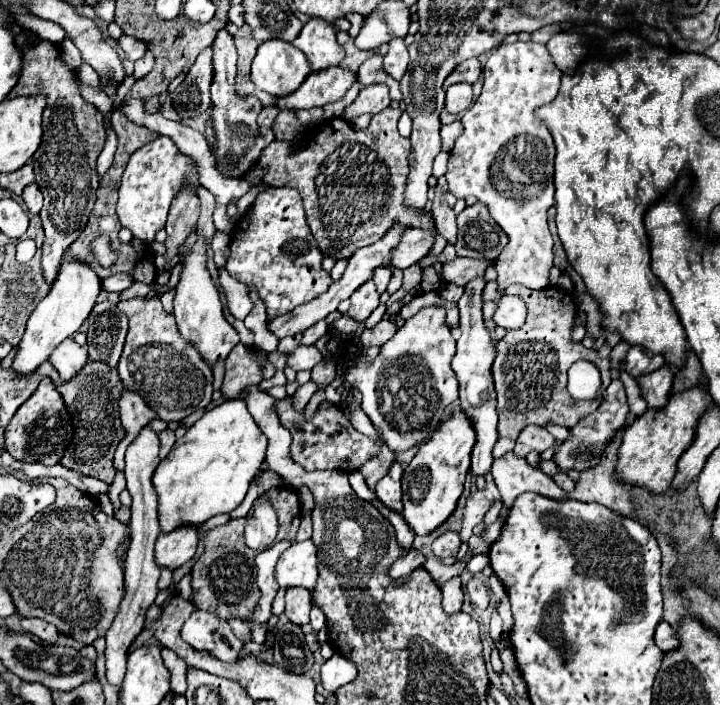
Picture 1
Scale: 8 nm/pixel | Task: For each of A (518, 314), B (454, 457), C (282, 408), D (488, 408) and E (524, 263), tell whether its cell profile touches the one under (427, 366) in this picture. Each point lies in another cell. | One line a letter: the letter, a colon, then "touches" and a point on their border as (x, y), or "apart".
A: apart
B: touches (431, 434)
C: touches (382, 437)
D: touches (452, 367)
E: apart

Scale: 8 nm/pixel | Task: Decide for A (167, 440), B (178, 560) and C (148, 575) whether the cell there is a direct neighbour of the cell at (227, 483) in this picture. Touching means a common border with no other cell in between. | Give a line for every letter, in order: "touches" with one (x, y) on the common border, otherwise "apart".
A: touches (169, 451)
B: touches (179, 526)
C: touches (156, 496)

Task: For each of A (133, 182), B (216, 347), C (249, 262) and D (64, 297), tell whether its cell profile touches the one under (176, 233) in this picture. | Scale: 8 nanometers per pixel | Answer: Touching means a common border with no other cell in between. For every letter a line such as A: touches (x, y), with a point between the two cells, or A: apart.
A: touches (172, 202)
B: touches (184, 240)
C: apart
D: apart

